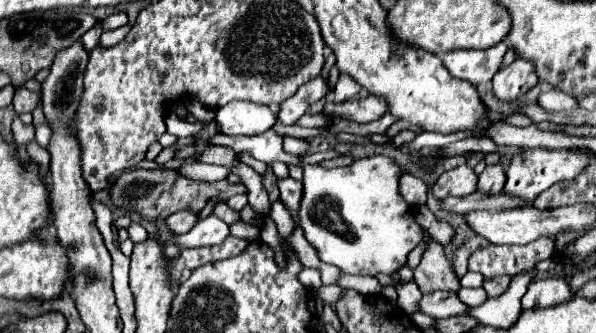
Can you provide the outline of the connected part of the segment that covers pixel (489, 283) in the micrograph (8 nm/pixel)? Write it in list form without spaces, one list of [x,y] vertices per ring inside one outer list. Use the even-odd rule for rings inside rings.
[[[498,276],[498,278],[494,278],[494,280],[486,280],[486,282],[484,282],[484,290],[486,290],[488,298],[496,298],[496,296],[500,296],[502,292],[506,292],[508,284],[510,284],[510,276]]]

